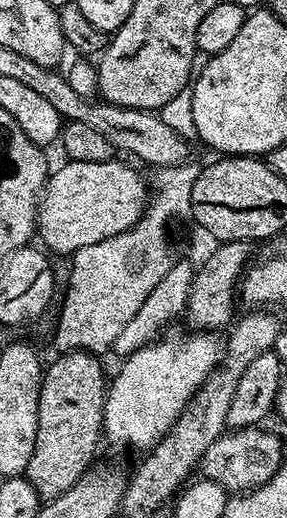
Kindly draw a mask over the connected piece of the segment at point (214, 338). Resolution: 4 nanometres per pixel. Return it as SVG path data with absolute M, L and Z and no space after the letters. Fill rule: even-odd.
M167 328L162 336L125 358L107 386L103 434L114 445L148 451L169 432L208 375L221 364L225 342L215 332Z

